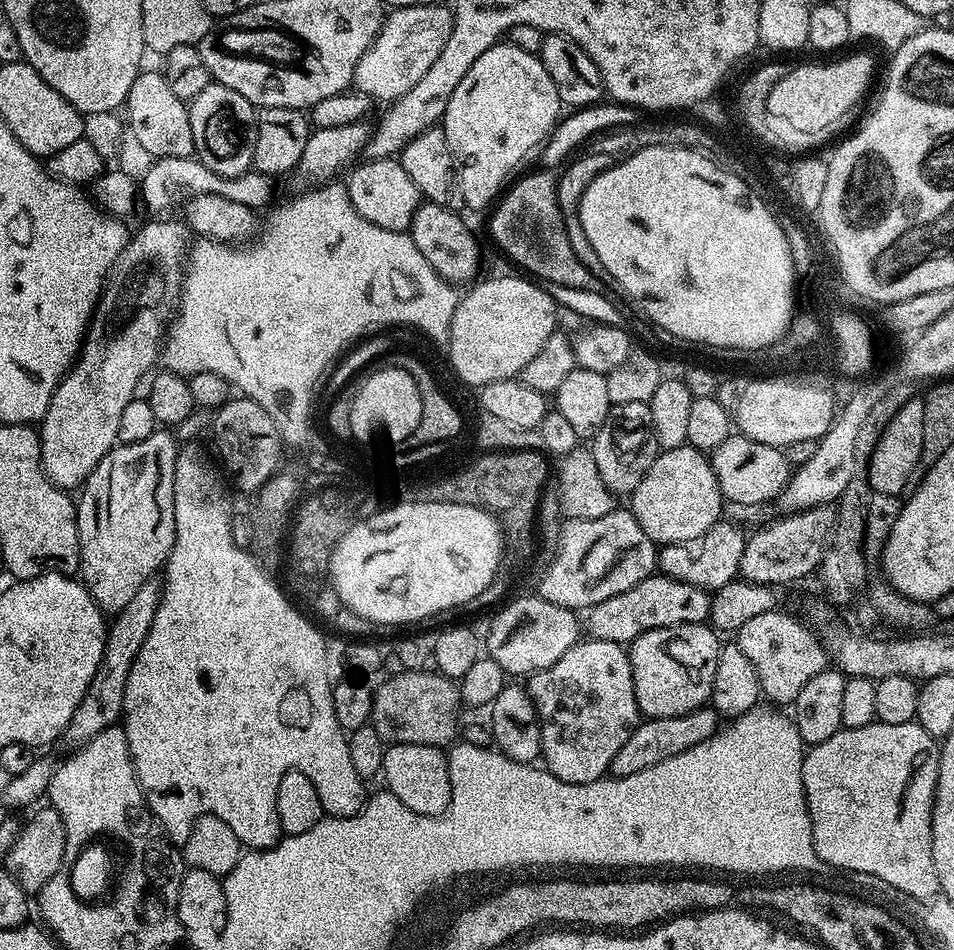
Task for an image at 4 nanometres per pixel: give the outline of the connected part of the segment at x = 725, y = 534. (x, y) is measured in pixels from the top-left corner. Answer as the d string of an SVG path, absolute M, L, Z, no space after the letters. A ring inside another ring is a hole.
M718 522L706 530L704 536L690 538L690 542L666 544L658 552L658 568L661 573L678 582L703 588L709 594L715 594L722 586L740 576L740 563L746 532L736 524Z

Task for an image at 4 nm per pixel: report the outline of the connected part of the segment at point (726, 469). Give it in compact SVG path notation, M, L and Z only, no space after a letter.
M733 434L710 453L714 478L718 478L720 493L731 504L768 504L777 499L788 484L790 465L783 451L774 446L763 445L750 438Z

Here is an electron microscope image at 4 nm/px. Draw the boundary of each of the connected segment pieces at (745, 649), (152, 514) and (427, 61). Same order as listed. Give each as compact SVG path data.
M773 610L750 618L750 622L746 622L746 626L735 633L734 642L742 650L742 654L750 658L760 679L763 695L773 705L791 706L795 704L802 686L806 686L806 682L810 682L814 674L829 667L830 657L825 645L821 644L820 637L801 617L800 621L798 617L780 611Z
M158 430L142 442L117 443L94 466L94 470L79 489L76 504L76 525L80 543L79 579L94 598L100 611L115 614L127 606L130 598L151 576L157 575L172 553L176 527L174 526L174 466L178 441L168 430Z
M429 2L426 6L406 6L391 9L384 17L384 24L374 42L362 54L354 70L352 84L355 91L365 92L373 101L400 100L406 90L412 89L430 70L430 65L442 54L452 29L451 7Z

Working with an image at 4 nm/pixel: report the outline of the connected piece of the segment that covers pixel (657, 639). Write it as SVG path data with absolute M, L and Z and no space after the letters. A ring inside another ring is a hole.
M707 623L679 624L650 630L632 641L628 648L628 657L634 674L634 698L641 713L648 718L674 718L678 714L690 714L705 707L712 699L714 670L718 670L718 654L721 647L721 637L716 629Z

